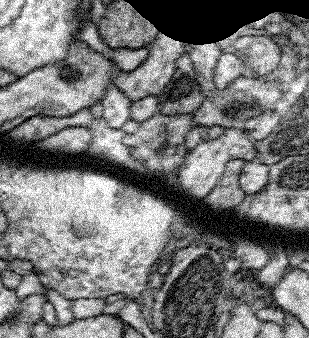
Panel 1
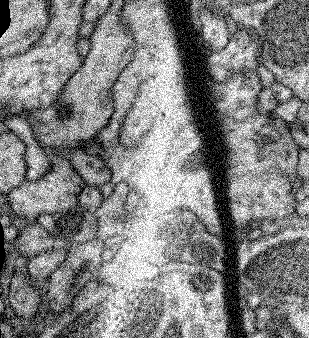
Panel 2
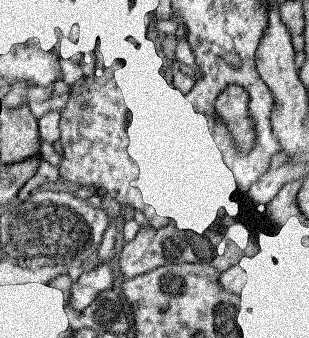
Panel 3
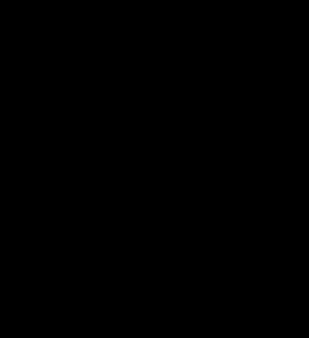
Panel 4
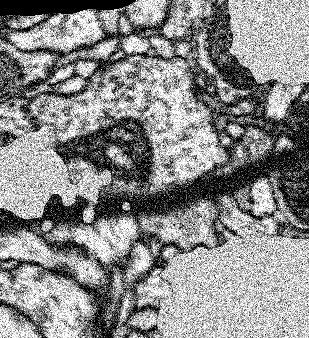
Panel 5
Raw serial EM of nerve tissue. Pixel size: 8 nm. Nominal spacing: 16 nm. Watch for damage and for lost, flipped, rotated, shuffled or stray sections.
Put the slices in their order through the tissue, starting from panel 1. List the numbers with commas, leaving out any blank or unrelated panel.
1, 2, 3, 5

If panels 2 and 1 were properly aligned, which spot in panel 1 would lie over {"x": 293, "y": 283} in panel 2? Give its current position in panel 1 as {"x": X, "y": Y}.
{"x": 205, "y": 303}

